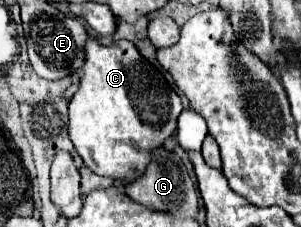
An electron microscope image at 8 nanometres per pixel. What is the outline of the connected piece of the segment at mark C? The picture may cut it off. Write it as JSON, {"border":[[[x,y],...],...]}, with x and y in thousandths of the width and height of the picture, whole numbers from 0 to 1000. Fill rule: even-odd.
{"border":[[[316,167],[282,185],[282,282],[269,300],[262,388],[229,449],[229,599],[276,714],[316,767],[369,775],[382,802],[442,793],[468,767],[482,749],[475,731],[502,705],[502,661],[581,590],[601,476],[601,432],[561,388],[542,326],[488,273],[429,176],[389,176],[362,203],[329,194]]]}

